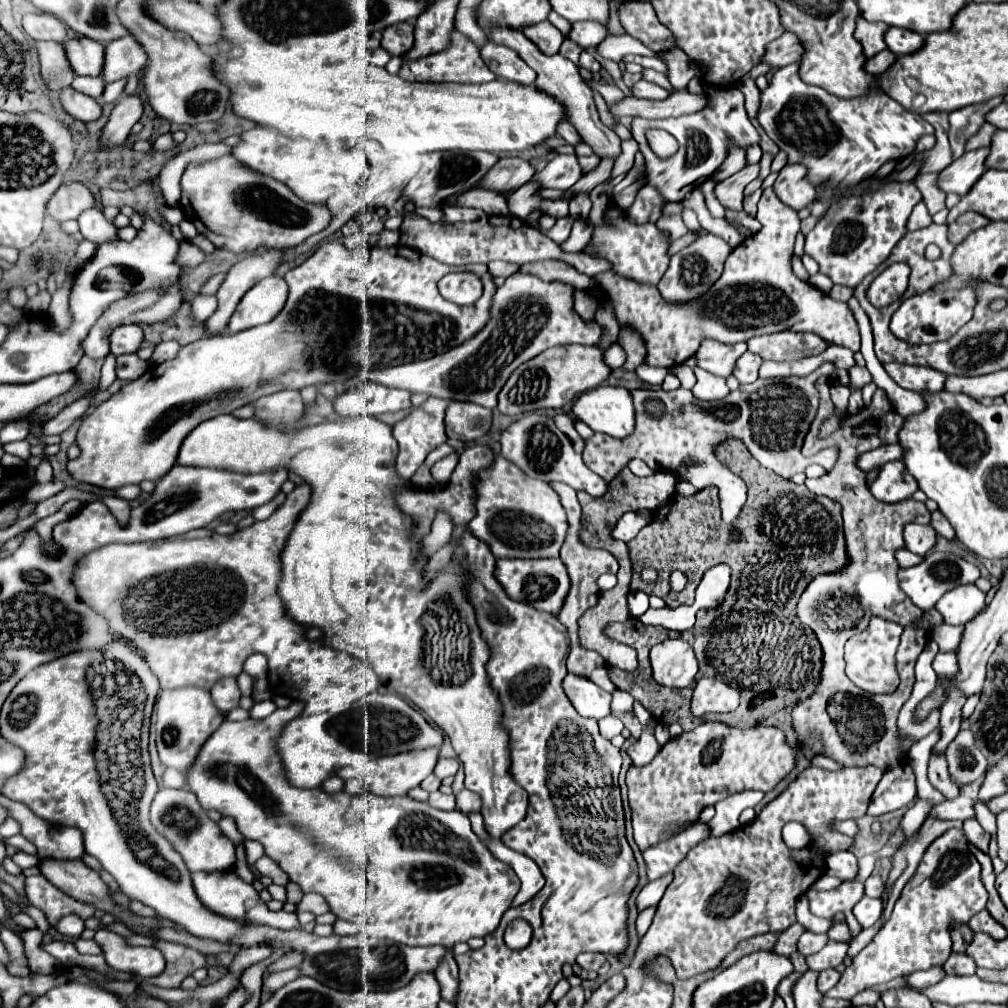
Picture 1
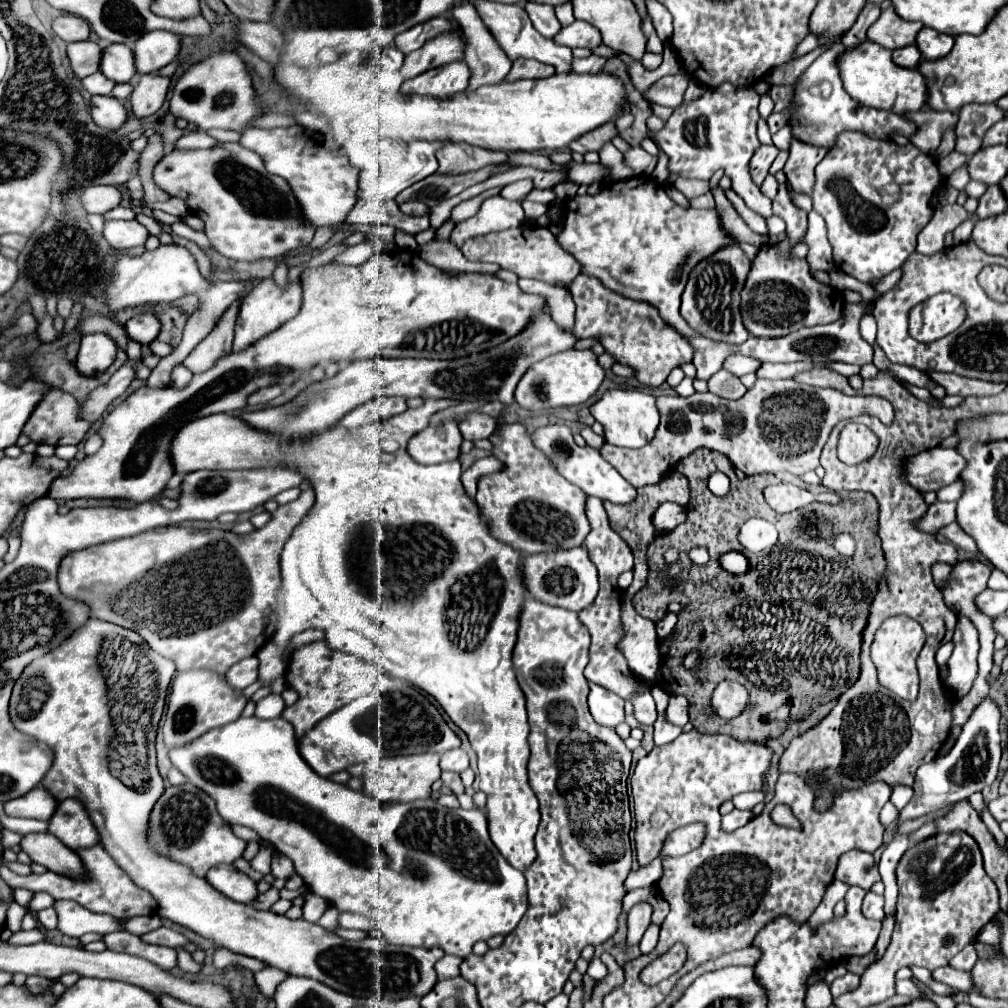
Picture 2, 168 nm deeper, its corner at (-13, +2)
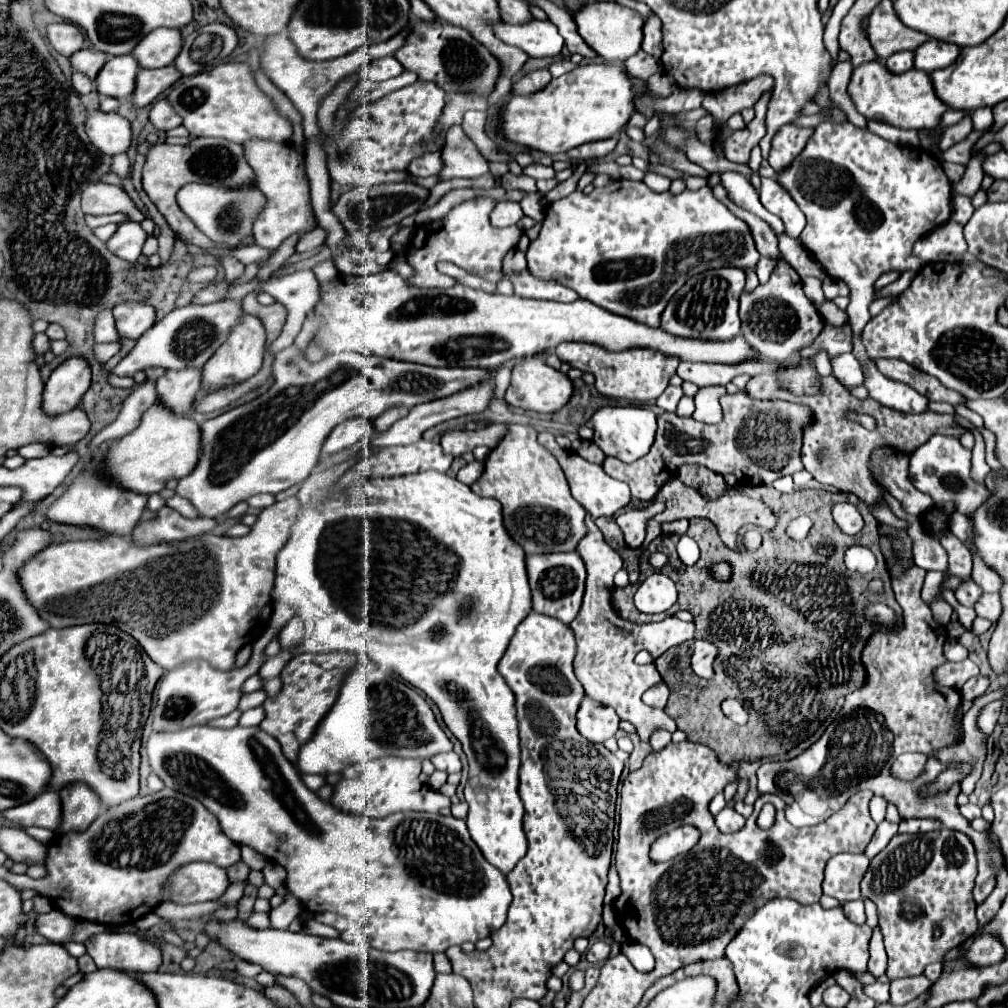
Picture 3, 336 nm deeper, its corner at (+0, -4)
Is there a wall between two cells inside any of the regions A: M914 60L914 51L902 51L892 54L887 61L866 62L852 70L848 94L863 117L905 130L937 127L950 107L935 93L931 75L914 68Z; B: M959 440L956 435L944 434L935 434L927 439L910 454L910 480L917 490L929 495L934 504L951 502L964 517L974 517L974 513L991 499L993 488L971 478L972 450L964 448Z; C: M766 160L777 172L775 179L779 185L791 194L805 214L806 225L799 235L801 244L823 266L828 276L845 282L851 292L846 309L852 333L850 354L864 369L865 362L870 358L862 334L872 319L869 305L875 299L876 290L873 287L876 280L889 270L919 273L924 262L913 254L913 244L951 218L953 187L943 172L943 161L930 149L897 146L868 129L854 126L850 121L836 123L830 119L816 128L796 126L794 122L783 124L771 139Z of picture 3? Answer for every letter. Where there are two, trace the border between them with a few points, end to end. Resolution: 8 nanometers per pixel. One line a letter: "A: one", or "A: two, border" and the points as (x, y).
A: two, border (883, 62), (889, 70), (895, 73), (913, 68)
B: one
C: two, border (814, 128), (813, 133), (798, 154), (777, 173)

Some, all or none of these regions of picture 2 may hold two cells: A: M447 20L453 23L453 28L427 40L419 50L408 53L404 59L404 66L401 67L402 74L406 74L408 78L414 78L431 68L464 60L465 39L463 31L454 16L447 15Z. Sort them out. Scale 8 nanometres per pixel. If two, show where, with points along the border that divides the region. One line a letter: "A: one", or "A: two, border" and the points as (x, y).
A: one

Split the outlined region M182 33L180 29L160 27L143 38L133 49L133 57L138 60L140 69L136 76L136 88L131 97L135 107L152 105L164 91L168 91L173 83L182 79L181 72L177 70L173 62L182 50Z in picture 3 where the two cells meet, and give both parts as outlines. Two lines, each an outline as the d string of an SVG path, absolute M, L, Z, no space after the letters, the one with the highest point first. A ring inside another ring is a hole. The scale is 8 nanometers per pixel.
M160 27L143 38L133 49L140 68L162 68L175 62L182 50L180 29Z
M174 64L162 68L140 68L136 76L136 88L131 97L135 107L152 105L173 83L182 79Z

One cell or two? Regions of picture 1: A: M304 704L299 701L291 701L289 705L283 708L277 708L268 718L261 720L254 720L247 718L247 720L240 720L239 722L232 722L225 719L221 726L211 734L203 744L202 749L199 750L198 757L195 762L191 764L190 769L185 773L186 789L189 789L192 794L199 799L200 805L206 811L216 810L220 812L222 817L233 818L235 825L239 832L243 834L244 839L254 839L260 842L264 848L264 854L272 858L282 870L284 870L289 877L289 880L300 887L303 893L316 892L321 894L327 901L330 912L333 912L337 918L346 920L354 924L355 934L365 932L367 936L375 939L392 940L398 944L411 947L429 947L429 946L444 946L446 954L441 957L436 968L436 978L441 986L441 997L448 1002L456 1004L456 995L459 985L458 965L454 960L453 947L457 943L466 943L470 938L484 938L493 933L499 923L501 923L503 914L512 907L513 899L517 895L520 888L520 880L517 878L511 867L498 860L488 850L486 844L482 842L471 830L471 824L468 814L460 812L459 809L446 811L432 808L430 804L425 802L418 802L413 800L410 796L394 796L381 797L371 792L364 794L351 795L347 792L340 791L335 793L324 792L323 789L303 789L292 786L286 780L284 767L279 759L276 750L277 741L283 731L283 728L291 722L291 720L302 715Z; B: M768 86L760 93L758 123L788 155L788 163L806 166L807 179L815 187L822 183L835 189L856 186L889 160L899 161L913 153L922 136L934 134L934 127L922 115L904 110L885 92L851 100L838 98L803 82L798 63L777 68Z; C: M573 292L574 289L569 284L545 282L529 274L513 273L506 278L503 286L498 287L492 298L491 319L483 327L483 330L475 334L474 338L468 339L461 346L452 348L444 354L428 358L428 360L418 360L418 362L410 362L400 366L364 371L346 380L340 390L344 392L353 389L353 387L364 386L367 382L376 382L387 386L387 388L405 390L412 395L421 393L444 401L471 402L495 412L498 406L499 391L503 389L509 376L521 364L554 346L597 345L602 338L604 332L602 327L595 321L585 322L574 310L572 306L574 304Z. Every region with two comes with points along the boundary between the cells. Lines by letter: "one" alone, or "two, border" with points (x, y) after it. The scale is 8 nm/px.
A: one
B: one
C: one

